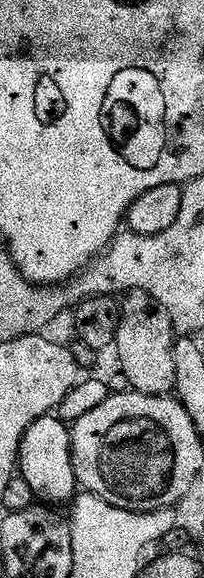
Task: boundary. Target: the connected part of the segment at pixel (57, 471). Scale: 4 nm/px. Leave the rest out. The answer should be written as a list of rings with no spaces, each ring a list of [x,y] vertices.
[[[54,414],[42,415],[23,434],[19,446],[18,474],[33,489],[36,500],[47,505],[66,504],[77,494],[75,470],[71,461],[71,428]]]

